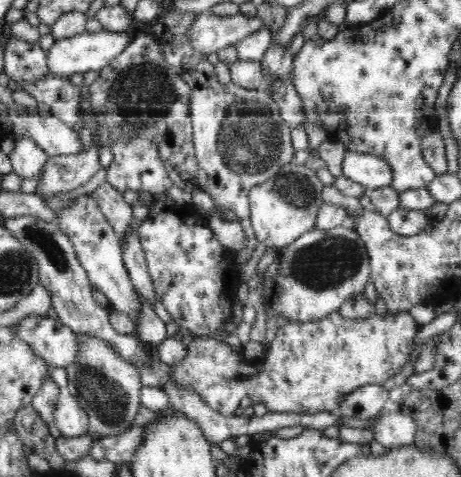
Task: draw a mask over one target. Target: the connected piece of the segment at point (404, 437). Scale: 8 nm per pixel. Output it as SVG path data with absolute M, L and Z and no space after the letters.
M401 412L383 415L372 429L377 442L386 448L415 444L416 425L414 419Z

